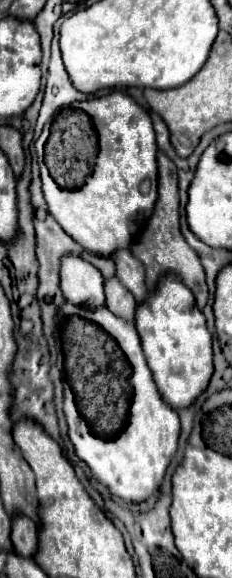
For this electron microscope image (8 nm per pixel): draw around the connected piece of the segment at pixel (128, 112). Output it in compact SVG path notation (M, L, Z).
M123 91L79 101L73 107L83 109L97 131L99 155L95 159L95 169L79 189L67 191L51 179L41 161L43 195L49 213L61 223L65 233L77 239L87 251L111 257L117 249L131 245L139 227L149 219L157 199L157 145L151 115L137 105L133 97L123 95Z

